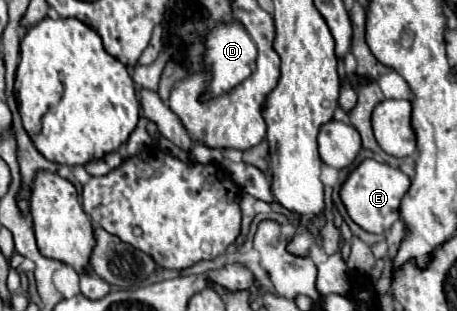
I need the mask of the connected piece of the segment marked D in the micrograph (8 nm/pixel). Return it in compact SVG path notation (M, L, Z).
M237 22L217 24L207 36L207 52L205 52L205 60L203 60L203 66L213 70L213 80L211 80L207 98L225 94L233 86L241 84L253 72L255 58L257 58L257 48L241 24L237 24Z

